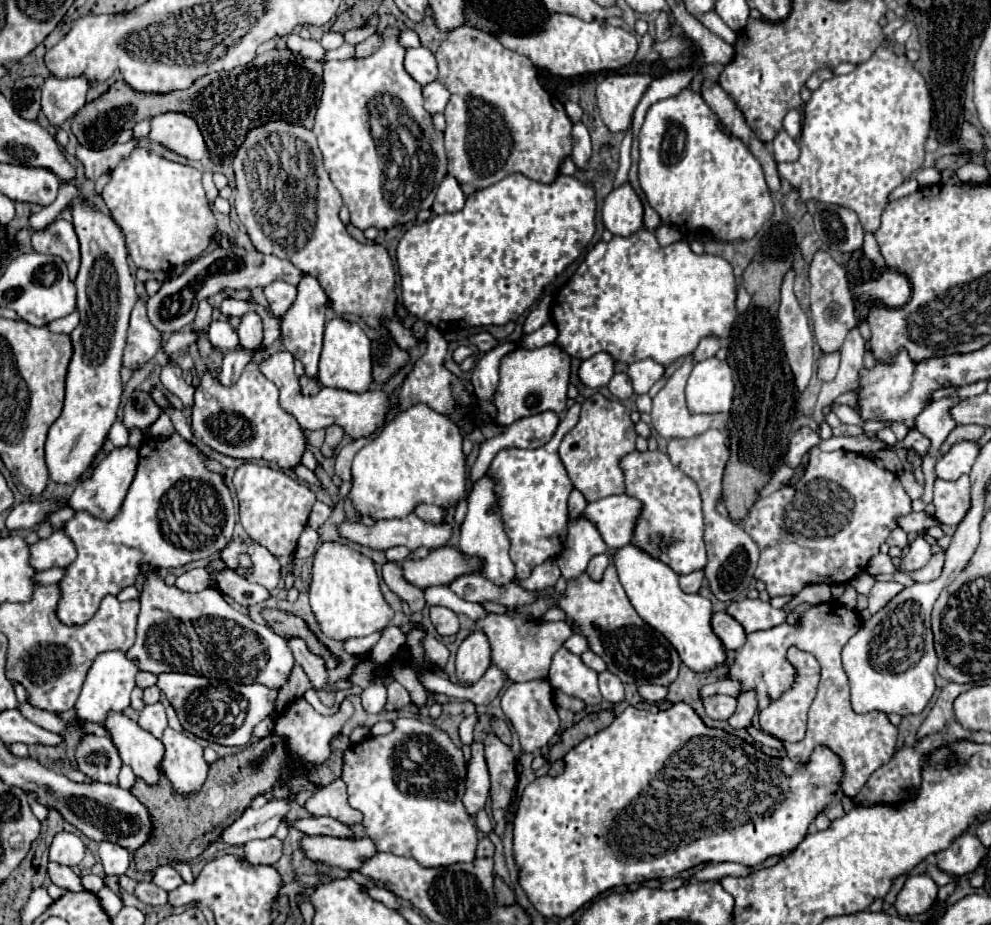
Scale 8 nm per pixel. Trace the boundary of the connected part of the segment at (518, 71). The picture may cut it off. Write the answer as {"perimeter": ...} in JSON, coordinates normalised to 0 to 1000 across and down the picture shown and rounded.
{"perimeter":[[[471,27],[457,31],[439,59],[443,70],[441,88],[455,98],[455,107],[449,116],[449,161],[453,168],[453,189],[465,198],[467,209],[475,211],[518,187],[528,187],[544,198],[558,198],[564,189],[566,176],[576,168],[578,133],[574,131],[568,111],[546,94],[536,64],[510,53],[499,38]]]}

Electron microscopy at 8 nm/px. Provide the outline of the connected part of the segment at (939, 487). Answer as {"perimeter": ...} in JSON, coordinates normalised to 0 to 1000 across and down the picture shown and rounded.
{"perimeter":[[[972,514],[966,520],[946,518],[941,544],[943,544],[943,559],[948,559],[948,565],[968,568],[968,563],[972,563],[972,559],[980,548],[978,514]]]}

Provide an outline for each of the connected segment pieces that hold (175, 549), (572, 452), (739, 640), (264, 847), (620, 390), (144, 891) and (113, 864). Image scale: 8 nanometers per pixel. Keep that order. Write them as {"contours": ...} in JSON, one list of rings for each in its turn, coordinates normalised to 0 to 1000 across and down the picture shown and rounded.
{"contours":[[[[179,468],[164,477],[148,475],[140,485],[138,514],[132,522],[120,559],[106,565],[92,559],[90,555],[78,552],[76,559],[66,568],[66,574],[76,585],[80,600],[68,613],[68,622],[62,628],[64,645],[60,650],[60,669],[68,676],[84,676],[84,671],[90,671],[100,656],[100,650],[108,641],[118,643],[120,639],[136,630],[142,606],[152,609],[158,615],[177,615],[187,609],[213,602],[231,587],[235,578],[235,568],[237,548],[233,542],[233,533],[219,511],[209,509],[201,488],[189,481],[189,477],[185,477]]],[[[600,425],[588,436],[582,459],[566,477],[564,494],[572,507],[578,526],[584,529],[592,542],[602,542],[631,531],[625,494],[641,485],[641,472],[641,457],[635,451],[635,442],[625,434],[617,434],[610,427]]],[[[732,661],[721,663],[717,676],[719,676],[721,684],[726,686],[726,691],[730,693],[734,704],[744,704],[750,699],[754,684],[752,684],[750,676],[746,671],[742,671],[736,663],[732,663]]],[[[271,905],[265,909],[251,909],[247,914],[247,926],[255,935],[275,935],[286,924],[286,909]]],[[[621,403],[619,410],[615,412],[615,423],[623,429],[623,431],[633,431],[639,427],[639,416],[633,403]]],[[[138,955],[136,968],[138,968],[138,972],[142,972],[150,978],[169,978],[171,976],[169,965],[162,959],[158,959],[156,955]]],[[[104,909],[100,914],[100,924],[102,924],[102,933],[104,933],[108,946],[118,946],[120,948],[130,937],[130,920],[124,918],[122,914]]]]}

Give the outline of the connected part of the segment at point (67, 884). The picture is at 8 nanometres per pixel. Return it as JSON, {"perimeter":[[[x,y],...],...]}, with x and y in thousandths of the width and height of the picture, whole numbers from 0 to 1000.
{"perimeter":[[[49,931],[47,933],[47,944],[49,944],[49,948],[51,948],[51,952],[55,957],[66,959],[68,963],[84,963],[80,946],[74,944],[72,937],[66,937],[66,935],[60,935],[55,931]]]}

